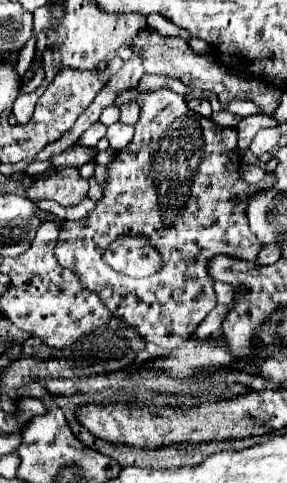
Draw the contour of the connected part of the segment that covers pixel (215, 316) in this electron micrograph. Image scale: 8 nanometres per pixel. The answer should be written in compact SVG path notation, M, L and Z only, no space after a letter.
M218 305L218 307L214 307L214 311L210 311L210 313L204 317L204 321L202 321L202 323L198 325L198 329L192 333L192 337L194 337L196 341L202 341L202 339L210 337L212 331L220 329L220 323L222 323L222 319L224 319L224 311L228 311L228 305Z

